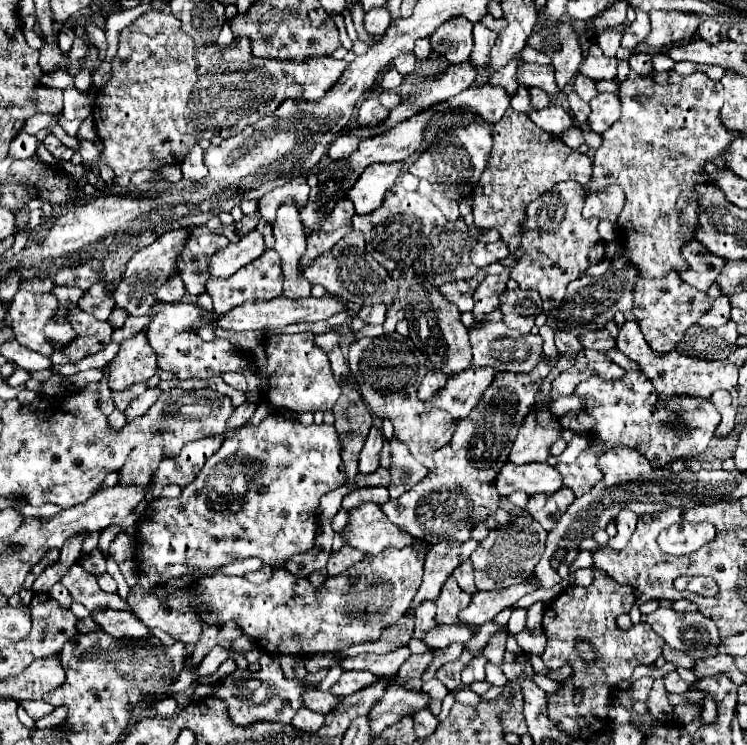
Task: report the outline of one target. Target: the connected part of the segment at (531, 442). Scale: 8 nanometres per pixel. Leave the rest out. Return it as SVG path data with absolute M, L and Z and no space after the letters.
M546 409L532 411L530 415L524 417L518 429L516 441L522 441L522 443L514 445L510 453L510 461L514 463L545 462L550 447L560 437L562 437L562 427L552 415L546 413Z

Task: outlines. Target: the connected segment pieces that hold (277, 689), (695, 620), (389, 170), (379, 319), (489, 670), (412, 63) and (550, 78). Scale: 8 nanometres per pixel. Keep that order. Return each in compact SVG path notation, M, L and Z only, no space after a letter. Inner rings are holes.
M272 657L270 661L262 663L262 669L252 673L250 669L236 669L230 677L210 683L212 695L226 701L230 721L240 727L248 727L258 721L276 721L288 725L294 717L294 713L302 707L302 693L304 685L302 681L290 681L284 677L278 657Z
M656 609L646 621L670 647L684 649L696 659L714 657L718 653L718 629L714 621L702 613L678 613L674 609Z
M404 161L396 163L374 163L364 169L358 183L346 193L350 201L354 203L356 213L370 213L378 209L384 201L384 193L392 189L396 179L406 169Z
M368 305L358 311L358 317L364 323L384 323L384 313L386 313L384 305Z
M486 663L486 681L500 687L500 685L506 685L506 677L504 673L500 671L500 667L496 667L494 663Z
M404 53L404 55L396 57L392 63L394 63L394 67L396 67L402 75L408 75L408 73L412 73L412 71L416 69L416 57L414 57L414 53Z
M520 63L516 69L516 81L524 87L540 87L548 95L562 93L554 83L554 67L538 63Z

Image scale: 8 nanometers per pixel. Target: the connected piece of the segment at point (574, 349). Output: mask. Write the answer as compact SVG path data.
M566 331L555 332L554 339L556 347L562 355L567 351L568 354L573 355L584 349L584 345L580 345L580 339Z

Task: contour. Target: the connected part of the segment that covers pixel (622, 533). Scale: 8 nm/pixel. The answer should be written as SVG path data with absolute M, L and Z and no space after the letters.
M622 509L616 517L616 523L618 523L618 533L608 541L608 545L612 549L624 549L626 543L630 541L630 535L634 533L634 529L638 525L638 515L628 509Z

